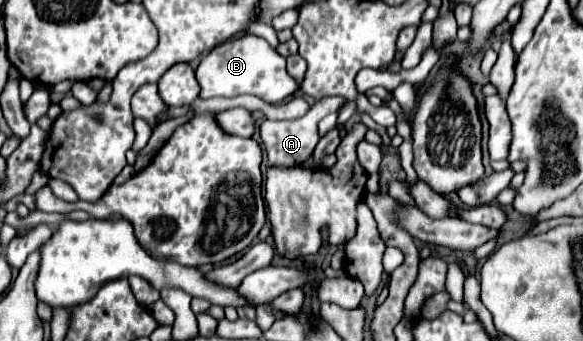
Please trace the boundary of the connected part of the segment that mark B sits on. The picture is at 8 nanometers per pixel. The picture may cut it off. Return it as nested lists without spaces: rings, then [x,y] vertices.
[[[249,33],[229,39],[209,51],[197,67],[197,81],[201,87],[199,99],[237,97],[249,93],[267,103],[283,103],[299,89],[295,79],[285,69],[285,57],[281,57],[265,39]]]

